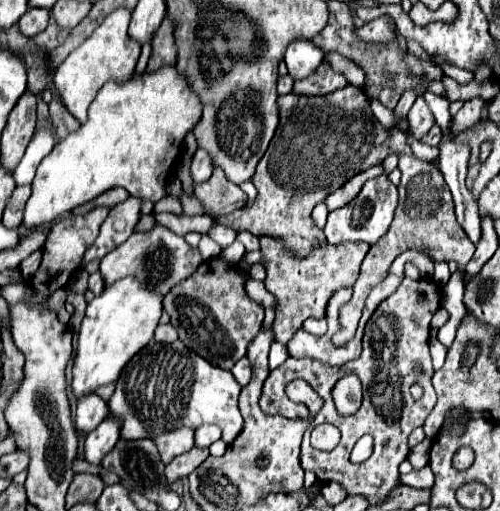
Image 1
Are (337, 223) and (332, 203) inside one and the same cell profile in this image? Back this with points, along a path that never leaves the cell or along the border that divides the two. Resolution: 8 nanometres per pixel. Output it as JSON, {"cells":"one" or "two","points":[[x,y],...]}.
{"cells":"two","points":[[330,212],[340,209],[353,201],[367,181],[384,174]]}

